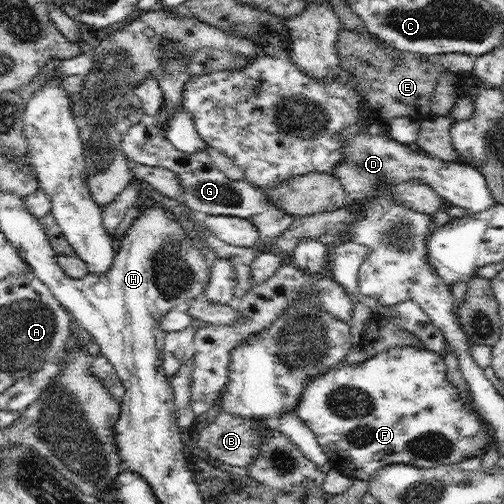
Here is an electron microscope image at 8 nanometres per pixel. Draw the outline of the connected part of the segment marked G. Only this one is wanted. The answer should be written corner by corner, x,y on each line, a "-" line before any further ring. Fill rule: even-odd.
135,124
125,133
121,142
121,149
130,162
140,163
148,166
166,168
175,172
183,188
183,199
185,206
194,212
203,214
222,214
226,216
238,216
250,220
258,228
260,243
258,252
278,253
274,247
278,236
290,227
294,217
287,215
281,208
271,203
256,185
249,180
232,180
227,177
211,159
207,151
188,154
179,151
166,137
165,131
156,124

